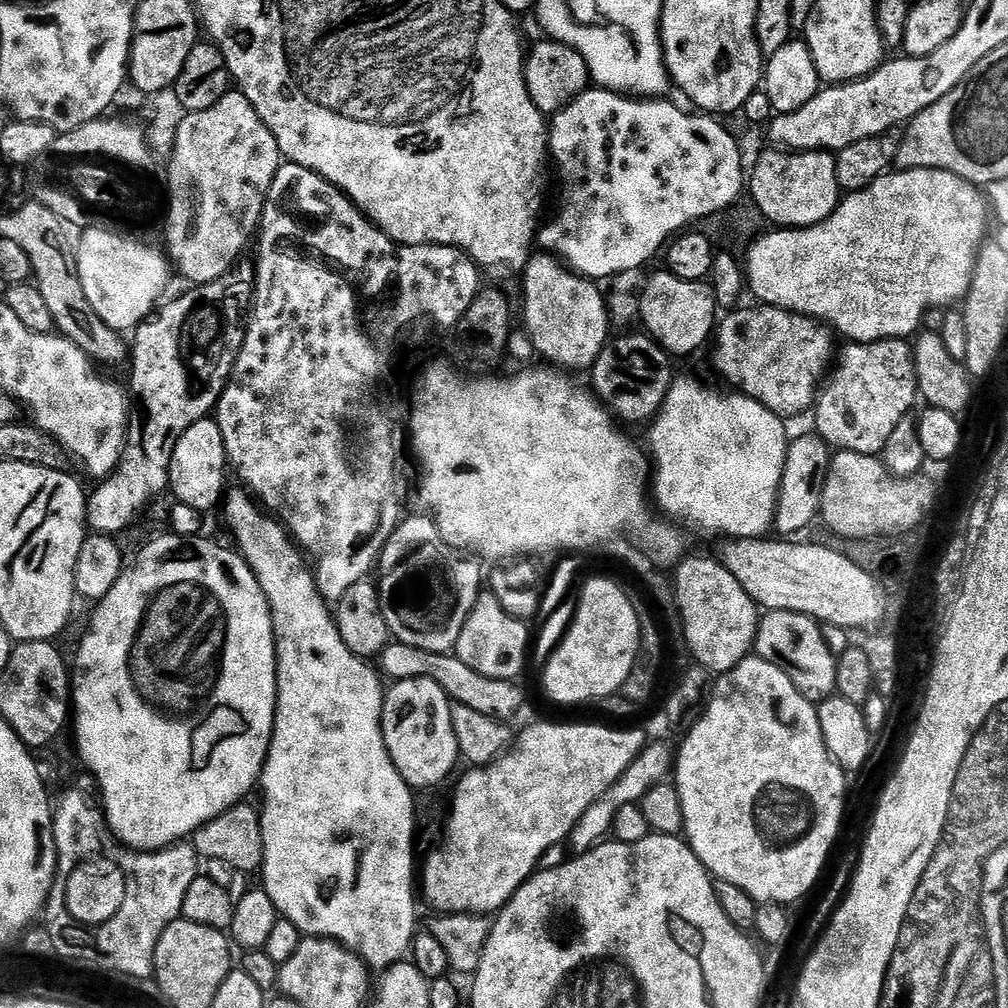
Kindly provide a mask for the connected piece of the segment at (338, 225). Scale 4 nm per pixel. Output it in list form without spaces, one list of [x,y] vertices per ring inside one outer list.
[[[291,162],[281,165],[278,171],[280,182],[296,182],[296,190],[298,190],[298,202],[306,212],[328,212],[332,210],[332,218],[328,220],[328,226],[324,228],[326,234],[326,250],[332,250],[334,258],[346,258],[344,264],[358,268],[358,260],[350,260],[350,258],[376,258],[374,254],[384,254],[390,252],[391,246],[395,241],[389,239],[380,228],[376,227],[371,220],[349,200],[348,196],[341,191],[340,188],[333,186],[329,180],[321,178],[316,172],[306,167],[300,167]]]

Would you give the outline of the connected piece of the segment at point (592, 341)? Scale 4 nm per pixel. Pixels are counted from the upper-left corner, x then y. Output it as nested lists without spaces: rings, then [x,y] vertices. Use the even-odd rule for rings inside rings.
[[[548,252],[535,253],[525,265],[522,275],[524,275],[524,320],[528,328],[528,334],[531,337],[530,340],[533,346],[536,348],[537,352],[548,359],[545,361],[548,361],[549,363],[552,363],[553,365],[566,370],[572,370],[568,368],[584,368],[584,370],[589,369],[594,365],[597,356],[599,356],[600,352],[608,343],[612,332],[607,299],[605,294],[603,295],[599,289],[600,286],[595,281],[592,281],[591,279],[583,277],[579,273],[572,271],[565,263],[563,263],[562,260],[560,260],[559,257],[556,257],[555,255],[552,255]]]

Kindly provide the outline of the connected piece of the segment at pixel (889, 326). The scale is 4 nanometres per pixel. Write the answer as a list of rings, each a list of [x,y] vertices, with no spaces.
[[[910,169],[908,171],[893,171],[891,174],[885,174],[879,176],[878,179],[873,182],[869,188],[863,188],[861,192],[854,192],[845,195],[841,199],[840,203],[837,204],[836,209],[832,211],[831,216],[825,218],[820,224],[815,224],[813,228],[786,228],[783,230],[772,230],[769,236],[764,236],[752,249],[749,247],[748,252],[748,268],[746,264],[746,288],[749,293],[753,292],[757,296],[759,303],[761,305],[767,306],[769,308],[784,308],[788,312],[798,312],[801,316],[811,316],[813,320],[817,322],[827,322],[837,333],[841,332],[849,341],[859,342],[862,344],[873,344],[875,340],[899,340],[901,338],[908,338],[912,335],[911,332],[915,330],[916,327],[921,327],[922,321],[927,317],[928,313],[933,310],[944,310],[949,306],[947,304],[952,304],[955,302],[963,301],[964,297],[968,295],[968,287],[972,284],[972,275],[976,269],[977,257],[981,254],[982,245],[985,243],[984,235],[988,232],[988,216],[990,220],[990,208],[986,203],[985,197],[982,195],[981,189],[975,184],[971,184],[969,181],[963,180],[963,178],[955,176],[954,173],[948,173],[944,169]]]

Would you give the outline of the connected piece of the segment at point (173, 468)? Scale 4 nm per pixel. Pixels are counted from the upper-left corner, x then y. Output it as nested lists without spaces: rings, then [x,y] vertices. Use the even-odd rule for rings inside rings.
[[[205,418],[194,422],[182,438],[178,438],[178,446],[174,446],[174,454],[170,458],[168,471],[168,488],[179,503],[193,507],[194,510],[208,514],[212,507],[221,503],[225,495],[224,471],[229,471],[228,450],[223,441],[222,430],[215,419]]]

